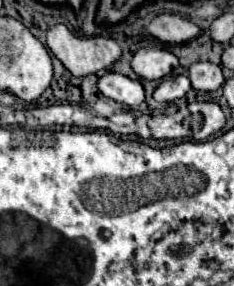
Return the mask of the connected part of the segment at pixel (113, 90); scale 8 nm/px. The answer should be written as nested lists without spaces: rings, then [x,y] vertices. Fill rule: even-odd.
[[[106,73],[104,77],[100,77],[98,89],[106,97],[110,97],[110,99],[122,103],[122,105],[128,105],[132,109],[136,109],[144,101],[142,83],[134,81],[126,75],[120,75],[120,73]]]

